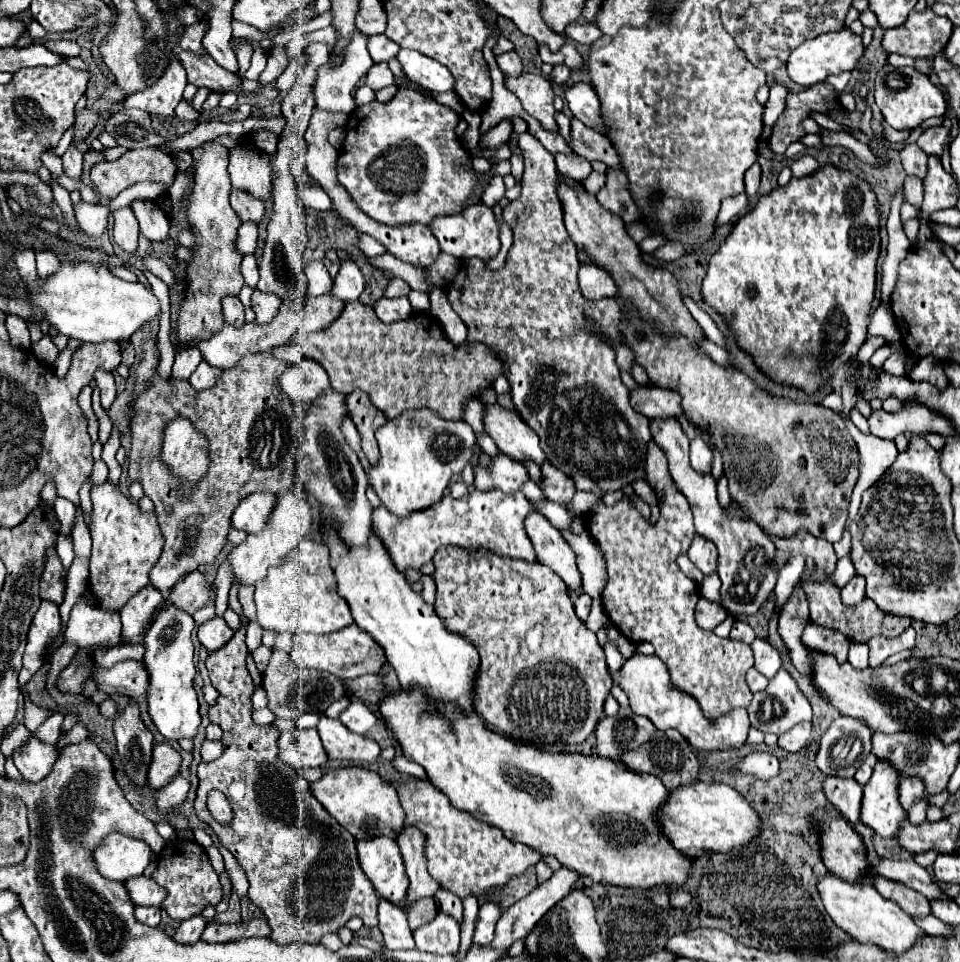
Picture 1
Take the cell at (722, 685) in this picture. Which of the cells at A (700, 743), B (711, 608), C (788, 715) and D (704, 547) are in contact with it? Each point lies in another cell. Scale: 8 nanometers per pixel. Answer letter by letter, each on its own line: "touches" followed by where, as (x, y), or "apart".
A: touches (692, 695)
B: touches (695, 618)
C: touches (750, 701)
D: touches (691, 542)

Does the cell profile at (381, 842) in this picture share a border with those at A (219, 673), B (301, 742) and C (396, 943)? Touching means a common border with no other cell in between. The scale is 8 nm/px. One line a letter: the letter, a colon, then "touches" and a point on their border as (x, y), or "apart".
A: touches (363, 871)
B: apart
C: touches (388, 901)

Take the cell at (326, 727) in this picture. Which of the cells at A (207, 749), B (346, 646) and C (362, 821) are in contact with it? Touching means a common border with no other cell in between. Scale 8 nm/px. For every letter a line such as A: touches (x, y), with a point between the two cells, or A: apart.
A: apart
B: apart
C: touches (358, 763)

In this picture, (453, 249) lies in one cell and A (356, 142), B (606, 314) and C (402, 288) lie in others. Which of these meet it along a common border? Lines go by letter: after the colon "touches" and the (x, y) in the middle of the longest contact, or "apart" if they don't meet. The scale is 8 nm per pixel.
A: touches (445, 214)
B: touches (474, 258)
C: apart

